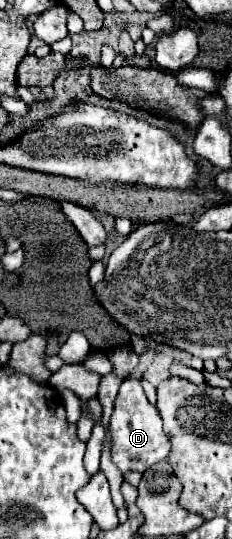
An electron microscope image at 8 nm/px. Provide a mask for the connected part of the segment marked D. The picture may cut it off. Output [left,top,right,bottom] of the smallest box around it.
[109,378,171,474]

